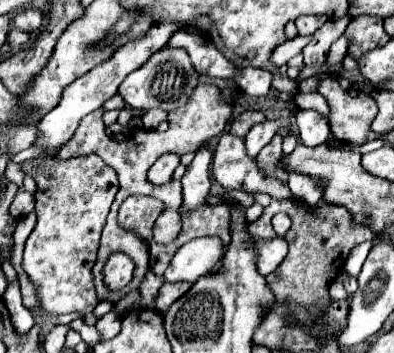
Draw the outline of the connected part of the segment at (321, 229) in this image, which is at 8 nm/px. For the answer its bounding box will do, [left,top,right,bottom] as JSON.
[249,202,373,306]

